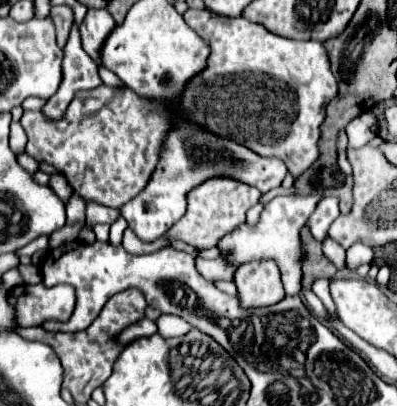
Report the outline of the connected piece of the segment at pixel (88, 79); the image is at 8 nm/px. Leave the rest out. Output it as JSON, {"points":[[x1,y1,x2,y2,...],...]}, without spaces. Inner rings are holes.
{"points":[[73,23,69,39,63,47,63,81,55,95,49,97,41,109,49,121,59,121,71,103,73,95,81,89,95,89,101,83,97,75,97,63,87,55,81,45,77,23]]}

